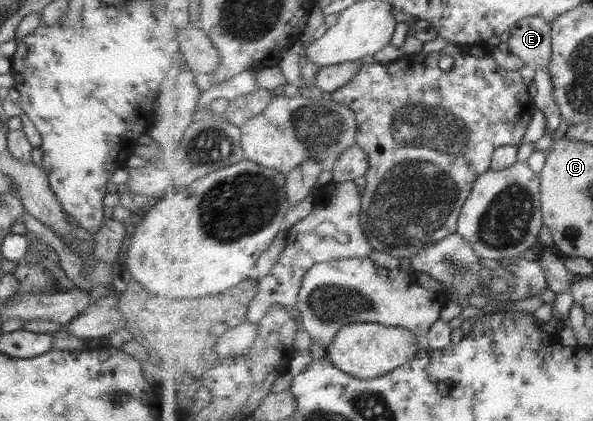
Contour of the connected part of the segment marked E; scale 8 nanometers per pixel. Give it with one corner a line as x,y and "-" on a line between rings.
539,16
520,19
510,31
509,51
533,69
550,71
552,24

